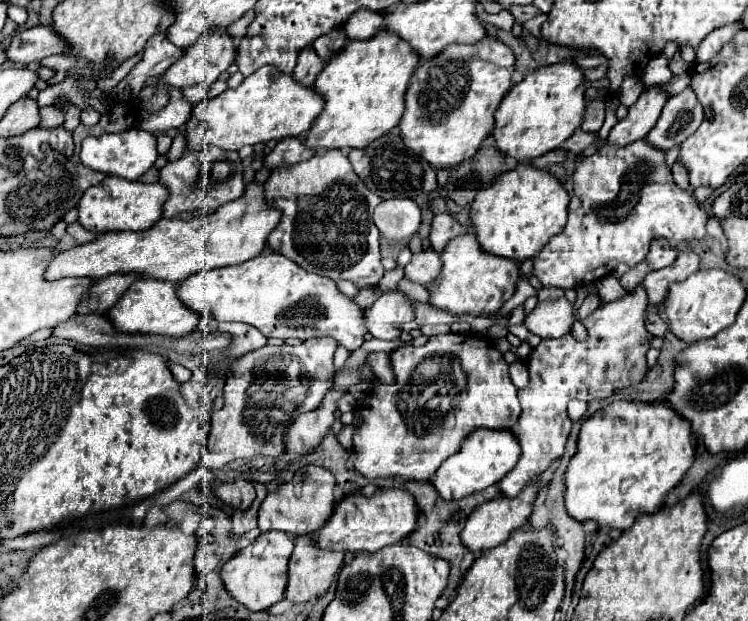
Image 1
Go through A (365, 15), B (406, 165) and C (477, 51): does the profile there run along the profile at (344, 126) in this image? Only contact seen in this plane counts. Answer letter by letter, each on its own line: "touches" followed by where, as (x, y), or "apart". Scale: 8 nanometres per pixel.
A: touches (367, 37)
B: touches (372, 141)
C: touches (406, 91)

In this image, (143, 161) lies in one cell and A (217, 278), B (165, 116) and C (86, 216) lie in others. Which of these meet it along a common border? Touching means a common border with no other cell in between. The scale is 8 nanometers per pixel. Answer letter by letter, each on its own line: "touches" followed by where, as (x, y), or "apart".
A: apart
B: touches (146, 129)
C: touches (122, 177)

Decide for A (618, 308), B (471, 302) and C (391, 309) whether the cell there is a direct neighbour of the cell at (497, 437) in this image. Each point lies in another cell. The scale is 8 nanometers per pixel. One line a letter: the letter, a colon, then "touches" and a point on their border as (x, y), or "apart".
A: touches (520, 453)
B: apart
C: apart

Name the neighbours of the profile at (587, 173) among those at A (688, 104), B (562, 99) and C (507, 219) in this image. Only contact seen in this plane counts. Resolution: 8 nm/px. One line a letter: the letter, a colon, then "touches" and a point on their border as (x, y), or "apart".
A: touches (655, 145)
B: apart
C: touches (554, 234)

